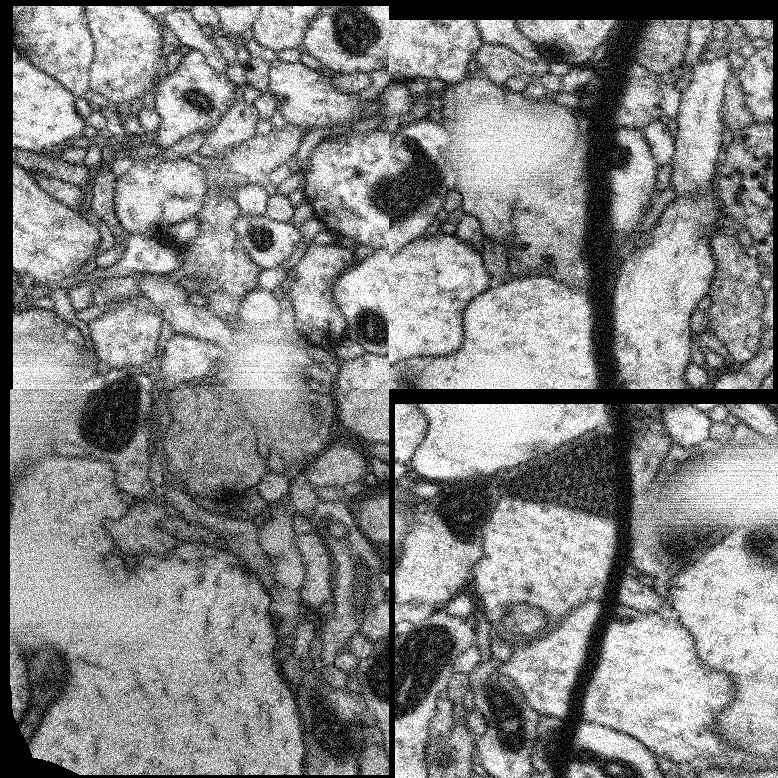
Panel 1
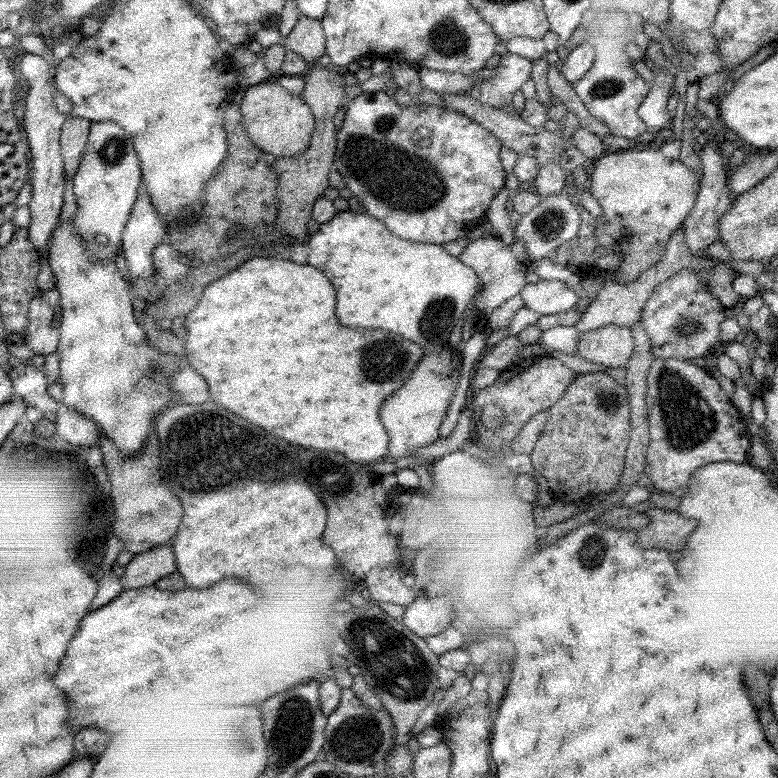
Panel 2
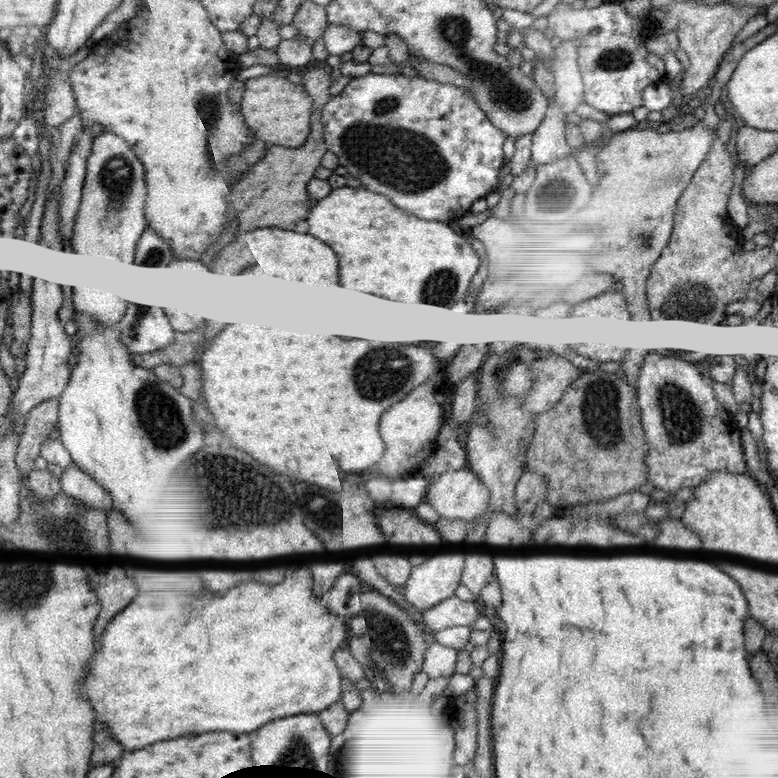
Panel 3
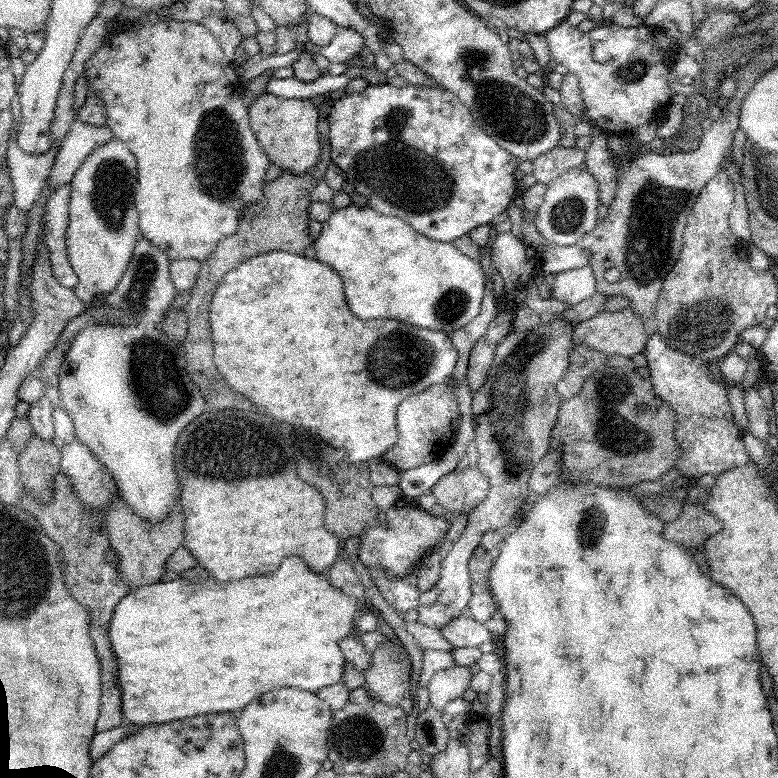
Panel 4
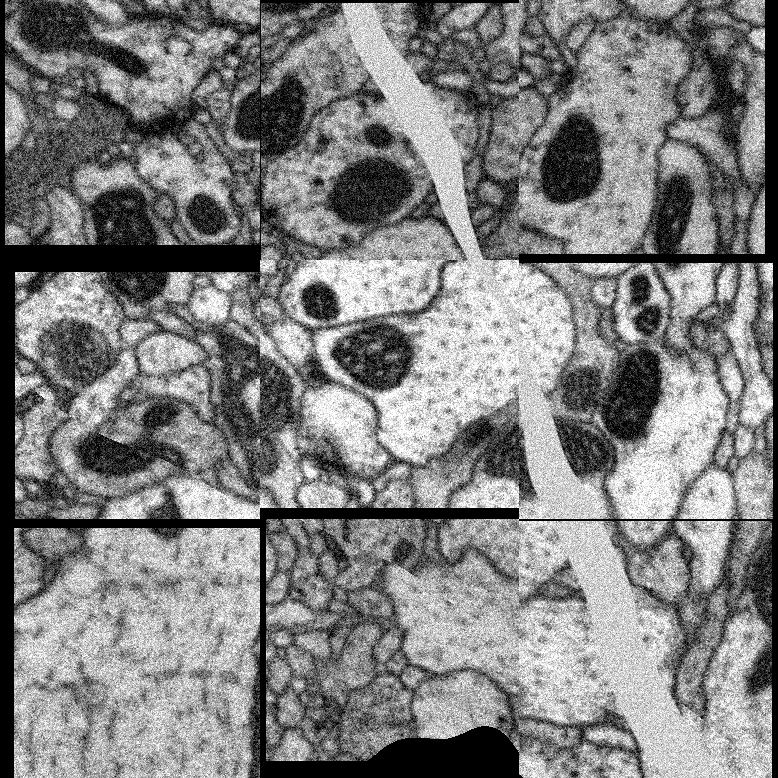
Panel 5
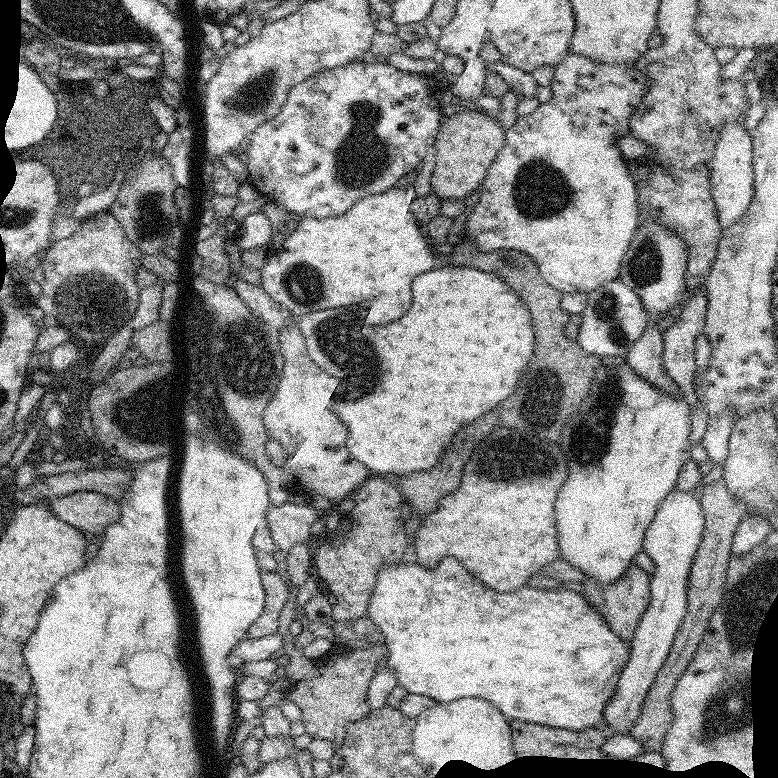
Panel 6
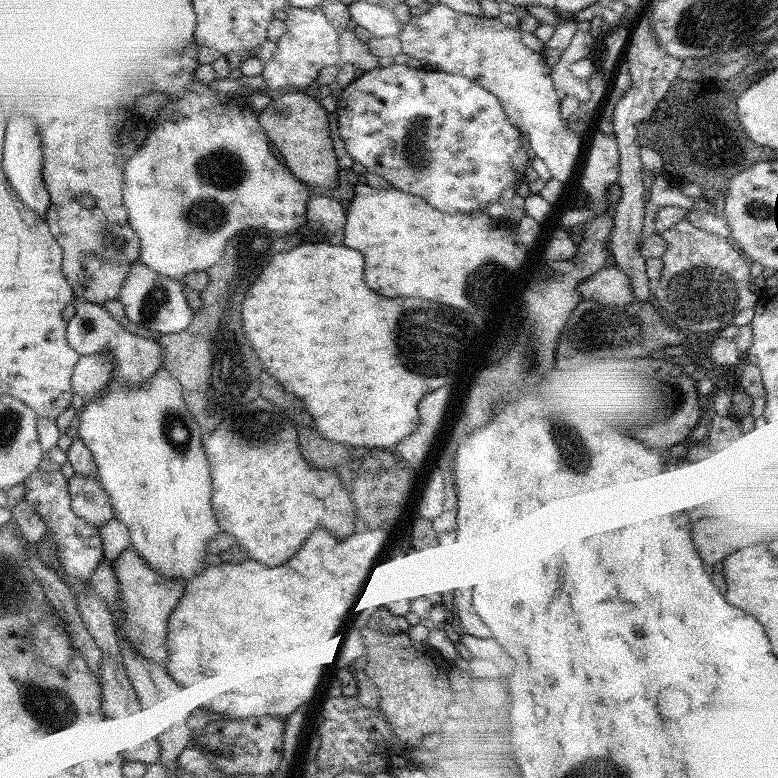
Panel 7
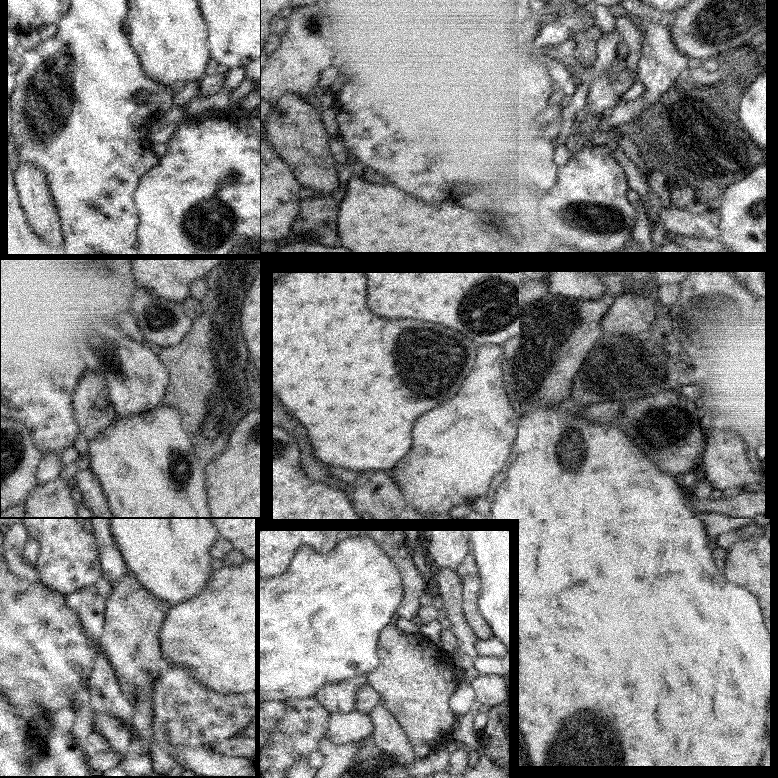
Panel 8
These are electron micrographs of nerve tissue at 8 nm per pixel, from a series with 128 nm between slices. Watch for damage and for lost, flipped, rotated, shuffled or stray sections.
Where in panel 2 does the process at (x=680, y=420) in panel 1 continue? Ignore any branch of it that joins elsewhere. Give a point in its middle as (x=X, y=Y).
(x=70, y=427)

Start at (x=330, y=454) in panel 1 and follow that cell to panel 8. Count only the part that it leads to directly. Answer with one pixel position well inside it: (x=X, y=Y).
(x=447, y=547)

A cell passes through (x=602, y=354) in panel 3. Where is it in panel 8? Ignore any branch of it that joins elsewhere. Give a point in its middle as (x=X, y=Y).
(x=633, y=312)

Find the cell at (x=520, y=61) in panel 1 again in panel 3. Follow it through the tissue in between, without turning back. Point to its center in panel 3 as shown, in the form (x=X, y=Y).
(x=311, y=20)

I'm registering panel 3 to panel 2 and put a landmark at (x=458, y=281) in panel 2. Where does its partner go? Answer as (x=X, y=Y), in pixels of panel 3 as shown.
(x=454, y=259)

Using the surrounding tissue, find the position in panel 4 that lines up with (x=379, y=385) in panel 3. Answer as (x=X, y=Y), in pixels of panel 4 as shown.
(x=387, y=374)

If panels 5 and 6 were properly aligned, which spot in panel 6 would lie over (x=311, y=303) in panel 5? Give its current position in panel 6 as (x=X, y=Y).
(x=301, y=289)

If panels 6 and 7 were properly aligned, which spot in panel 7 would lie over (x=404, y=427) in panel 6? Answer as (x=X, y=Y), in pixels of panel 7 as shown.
(x=361, y=401)

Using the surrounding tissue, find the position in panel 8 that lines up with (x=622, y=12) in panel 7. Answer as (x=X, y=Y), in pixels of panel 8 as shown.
(x=601, y=8)

